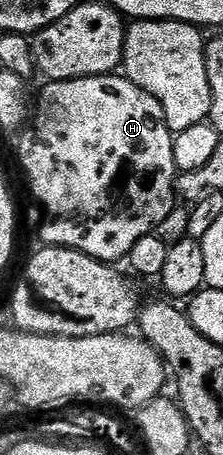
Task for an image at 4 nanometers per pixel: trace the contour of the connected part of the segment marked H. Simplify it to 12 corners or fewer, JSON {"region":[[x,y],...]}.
{"region":[[126,76],[47,83],[16,154],[44,246],[127,259],[174,132]]}

